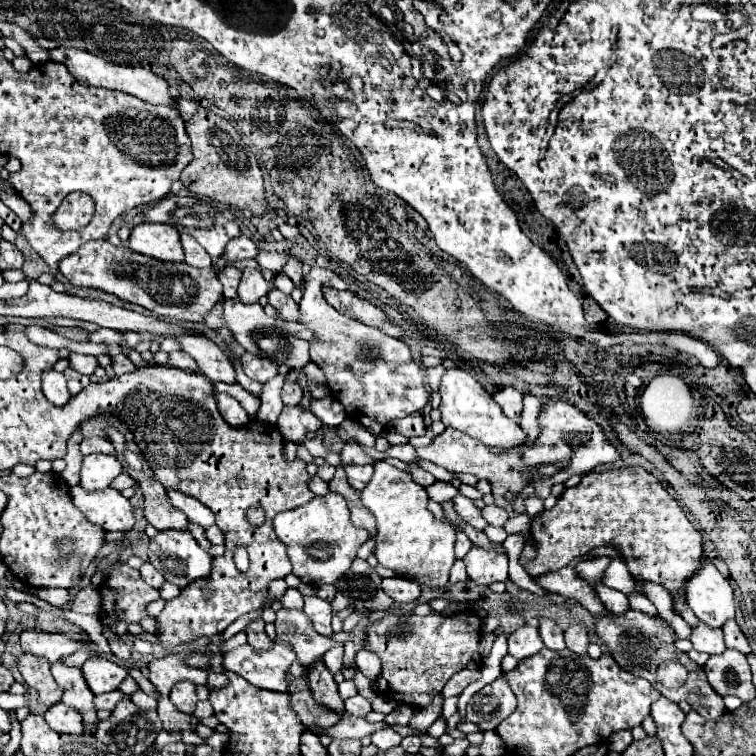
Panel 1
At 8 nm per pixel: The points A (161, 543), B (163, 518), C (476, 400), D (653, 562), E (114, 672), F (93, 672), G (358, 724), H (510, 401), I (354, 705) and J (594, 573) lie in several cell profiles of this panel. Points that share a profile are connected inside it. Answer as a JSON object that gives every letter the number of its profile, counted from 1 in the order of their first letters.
{"A":1,"B":2,"C":3,"D":4,"E":5,"F":5,"G":6,"H":7,"I":8,"J":9}

